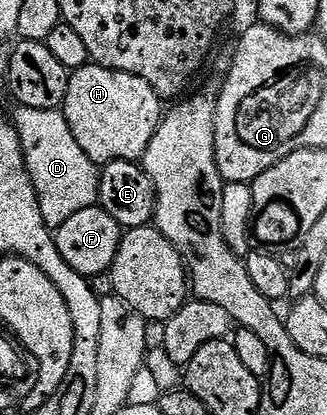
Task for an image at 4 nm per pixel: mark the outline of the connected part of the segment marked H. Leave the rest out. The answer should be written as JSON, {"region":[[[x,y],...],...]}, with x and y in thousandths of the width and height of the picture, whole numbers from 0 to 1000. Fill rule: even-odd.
{"region":[[[278,152],[214,176],[208,229],[187,265],[208,287],[208,306],[220,306],[220,325],[232,325],[232,345],[257,354],[257,373],[269,373],[269,383],[309,402],[333,388],[422,388],[440,376],[453,345],[465,345],[465,325],[477,325],[502,280],[495,253],[498,236],[486,234],[480,219],[440,190]]]}

